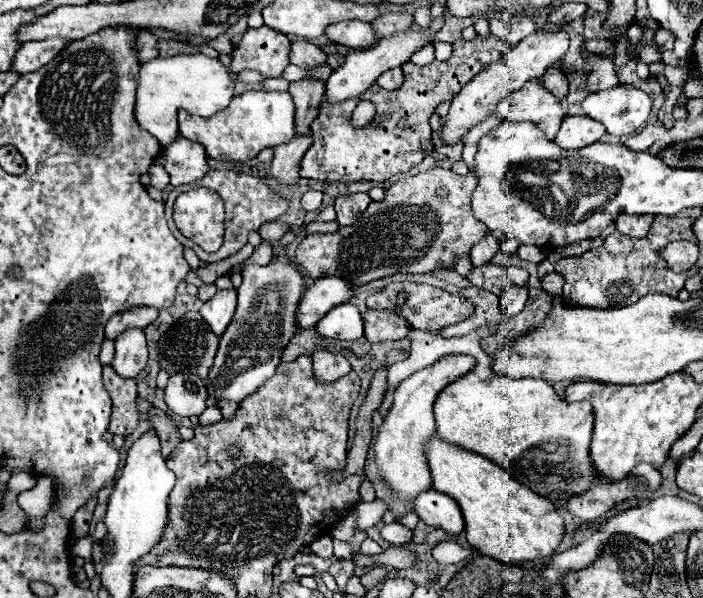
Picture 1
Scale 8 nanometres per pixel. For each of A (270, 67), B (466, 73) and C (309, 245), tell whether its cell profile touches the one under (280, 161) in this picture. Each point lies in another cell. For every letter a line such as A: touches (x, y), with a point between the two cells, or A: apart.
A: apart
B: touches (305, 151)
C: apart

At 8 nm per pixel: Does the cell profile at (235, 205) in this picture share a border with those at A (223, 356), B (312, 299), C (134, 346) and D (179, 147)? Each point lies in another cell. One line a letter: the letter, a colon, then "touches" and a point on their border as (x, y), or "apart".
A: touches (267, 222)
B: apart
C: apart
D: touches (193, 181)

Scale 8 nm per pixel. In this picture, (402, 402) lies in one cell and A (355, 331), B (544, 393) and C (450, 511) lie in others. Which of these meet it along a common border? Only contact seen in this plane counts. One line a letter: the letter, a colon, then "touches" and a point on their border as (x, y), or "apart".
A: apart
B: touches (450, 383)
C: touches (422, 491)

